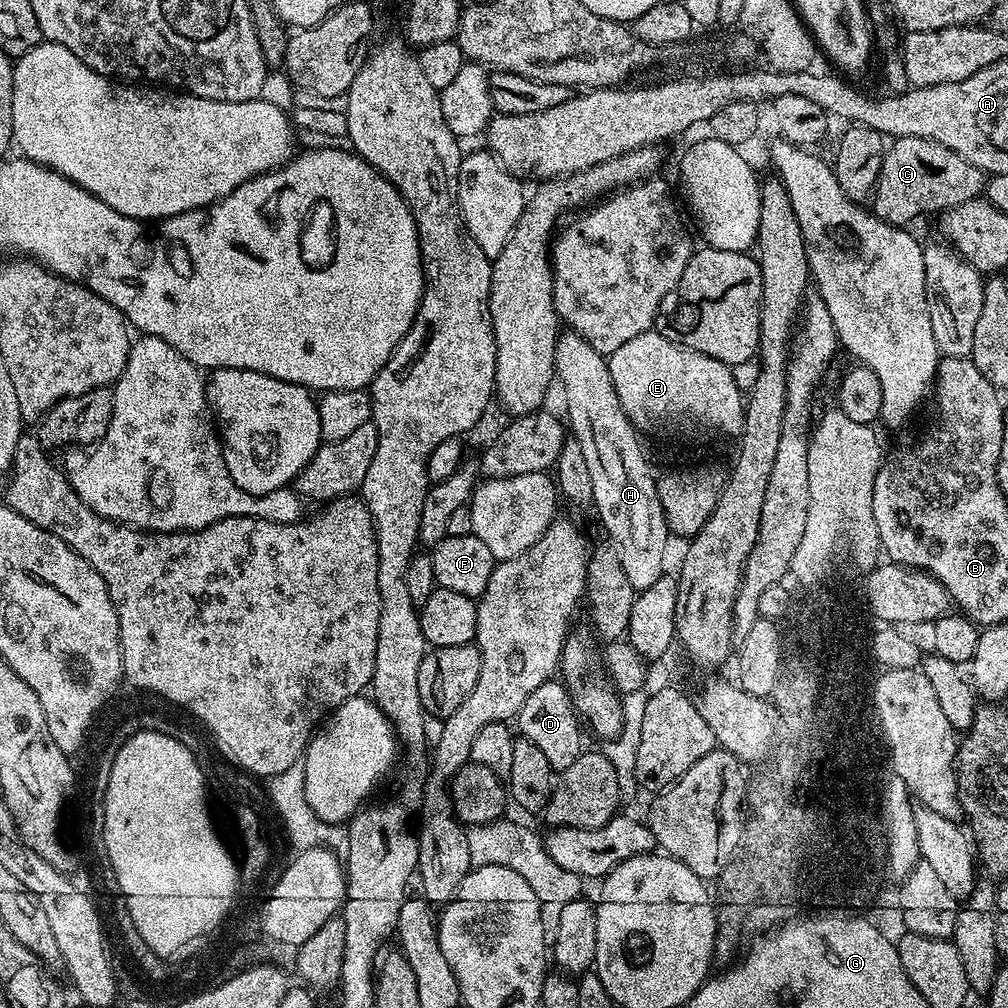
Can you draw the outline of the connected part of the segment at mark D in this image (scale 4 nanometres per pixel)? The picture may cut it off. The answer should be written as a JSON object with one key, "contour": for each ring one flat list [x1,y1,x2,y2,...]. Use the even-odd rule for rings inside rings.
{"contour":[[559,679,547,680,545,684,538,686,538,690,534,690,534,694,530,694,530,698,526,698,518,723,520,723,519,735,534,742,534,746,538,746,542,754,546,754,546,762,550,762,553,772,557,774,574,766,574,762,582,754,582,747,580,748,582,721,576,711,576,705,572,702,571,692]]}

